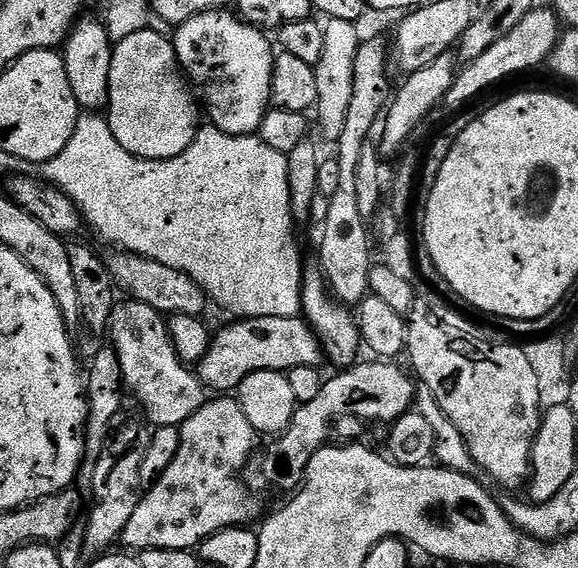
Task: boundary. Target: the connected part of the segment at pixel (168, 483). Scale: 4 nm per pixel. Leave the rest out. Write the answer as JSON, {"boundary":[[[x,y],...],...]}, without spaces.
{"boundary":[[[214,396],[206,400],[194,415],[189,416],[178,432],[176,460],[164,468],[164,476],[160,476],[143,493],[140,504],[136,504],[136,512],[124,524],[121,545],[134,552],[144,550],[189,550],[201,547],[202,541],[216,532],[229,526],[245,526],[253,523],[253,518],[261,519],[262,502],[250,495],[250,490],[238,479],[238,473],[247,469],[248,463],[255,453],[254,438],[256,432],[252,424],[248,424],[248,416],[244,416],[244,408],[240,408],[237,397]]]}

